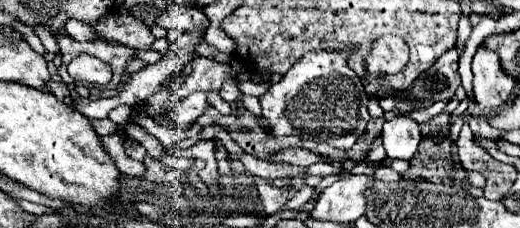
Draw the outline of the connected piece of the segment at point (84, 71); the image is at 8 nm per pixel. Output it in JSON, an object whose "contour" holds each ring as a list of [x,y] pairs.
{"contour":[[[87,54],[73,58],[71,64],[67,66],[67,72],[73,76],[73,80],[99,84],[99,86],[105,86],[111,80],[111,68],[105,62]]]}

